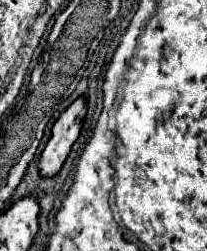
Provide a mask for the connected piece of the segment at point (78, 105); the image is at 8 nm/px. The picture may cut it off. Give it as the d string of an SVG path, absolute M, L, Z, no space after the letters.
M79 96L53 124L51 130L51 138L41 154L39 160L39 168L43 176L53 176L61 170L67 154L71 152L73 144L79 138L81 126L83 126L83 118L87 114L87 98Z

